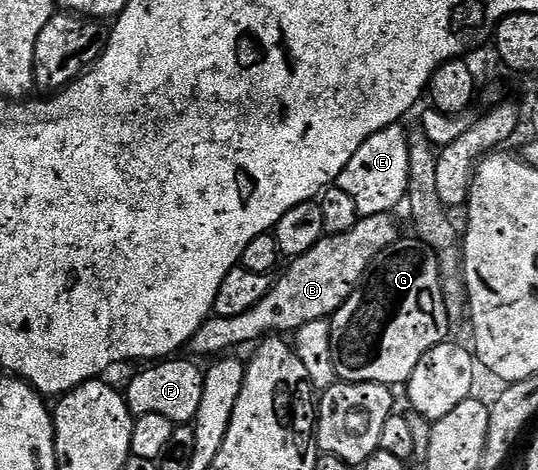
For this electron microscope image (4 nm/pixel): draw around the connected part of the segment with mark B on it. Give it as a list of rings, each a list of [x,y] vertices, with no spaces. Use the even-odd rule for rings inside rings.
[[[368,214],[360,217],[359,223],[349,232],[324,236],[316,246],[309,248],[309,252],[305,252],[300,258],[290,259],[288,266],[291,267],[283,275],[278,275],[274,279],[271,291],[259,303],[253,304],[248,311],[228,318],[212,316],[203,321],[201,328],[197,328],[197,332],[191,337],[189,350],[192,350],[195,354],[223,356],[228,352],[235,352],[238,346],[249,345],[248,347],[250,347],[268,336],[287,336],[296,330],[300,330],[305,324],[330,319],[346,304],[349,296],[360,283],[368,277],[373,263],[382,255],[383,251],[388,246],[393,246],[400,241],[401,234],[399,234],[398,228],[395,227],[393,219],[394,217],[391,214]]]

